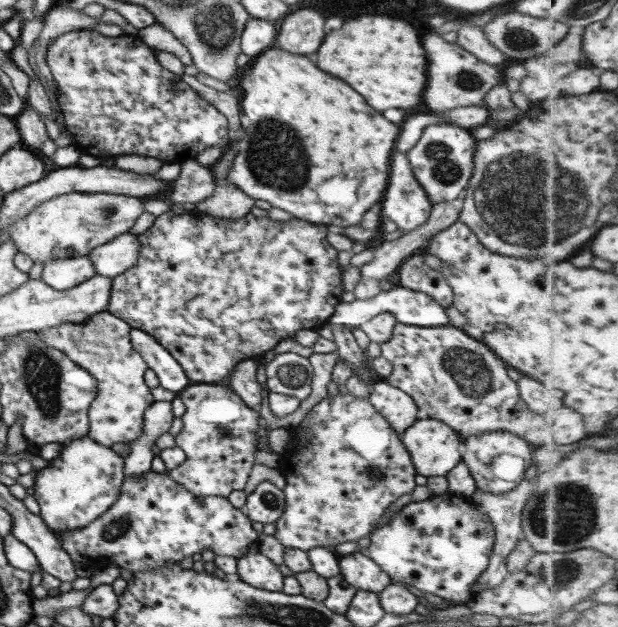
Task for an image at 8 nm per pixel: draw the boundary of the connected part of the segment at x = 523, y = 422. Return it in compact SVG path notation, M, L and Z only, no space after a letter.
M396 322L389 341L380 344L382 356L392 363L392 372L384 379L415 400L417 419L429 418L446 423L462 438L479 437L484 433L503 430L522 437L534 447L545 445L552 436L548 430L548 417L535 413L521 399L515 374L491 348L482 341L469 337L461 328L453 325L438 328L420 328Z

